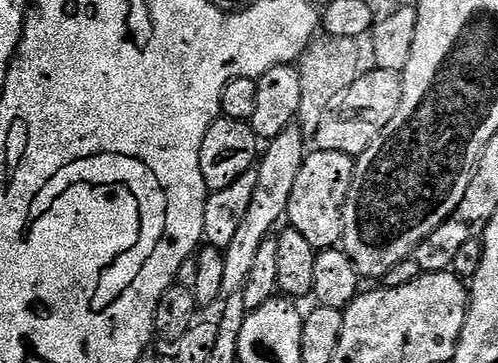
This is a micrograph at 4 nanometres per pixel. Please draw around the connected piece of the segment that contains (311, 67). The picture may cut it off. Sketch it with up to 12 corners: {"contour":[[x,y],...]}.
{"contour":[[319,35],[299,56],[297,124],[314,138],[353,87],[360,42]]}

